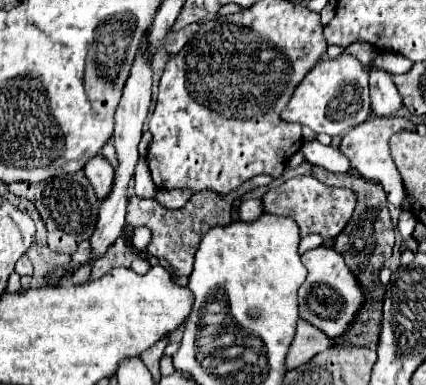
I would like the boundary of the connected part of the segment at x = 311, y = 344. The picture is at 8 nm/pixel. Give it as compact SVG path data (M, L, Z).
M299 319L297 321L297 335L293 339L293 345L289 349L289 357L287 357L287 369L295 369L297 365L309 361L311 357L315 357L317 353L325 351L329 347L329 337L315 329L315 325L311 325L309 321Z

